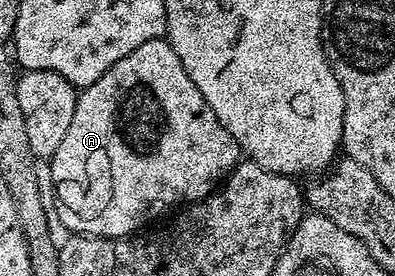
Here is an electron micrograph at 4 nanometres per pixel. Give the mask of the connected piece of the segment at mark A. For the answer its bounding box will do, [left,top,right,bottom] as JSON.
[48,38,240,238]

